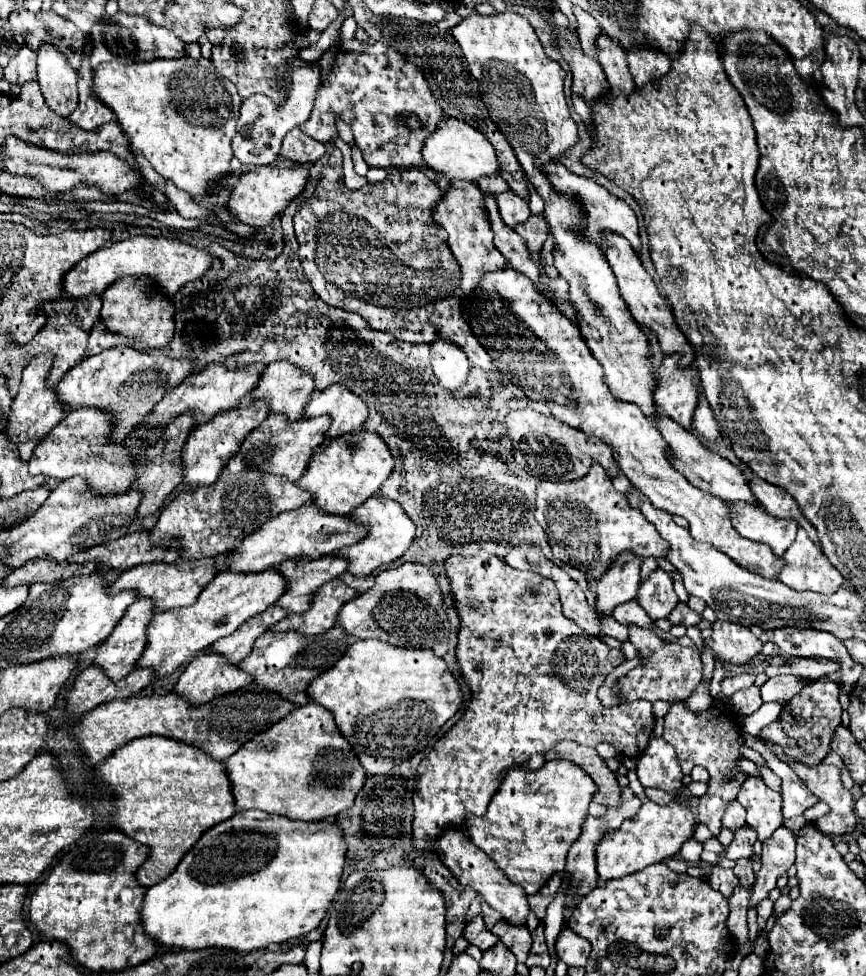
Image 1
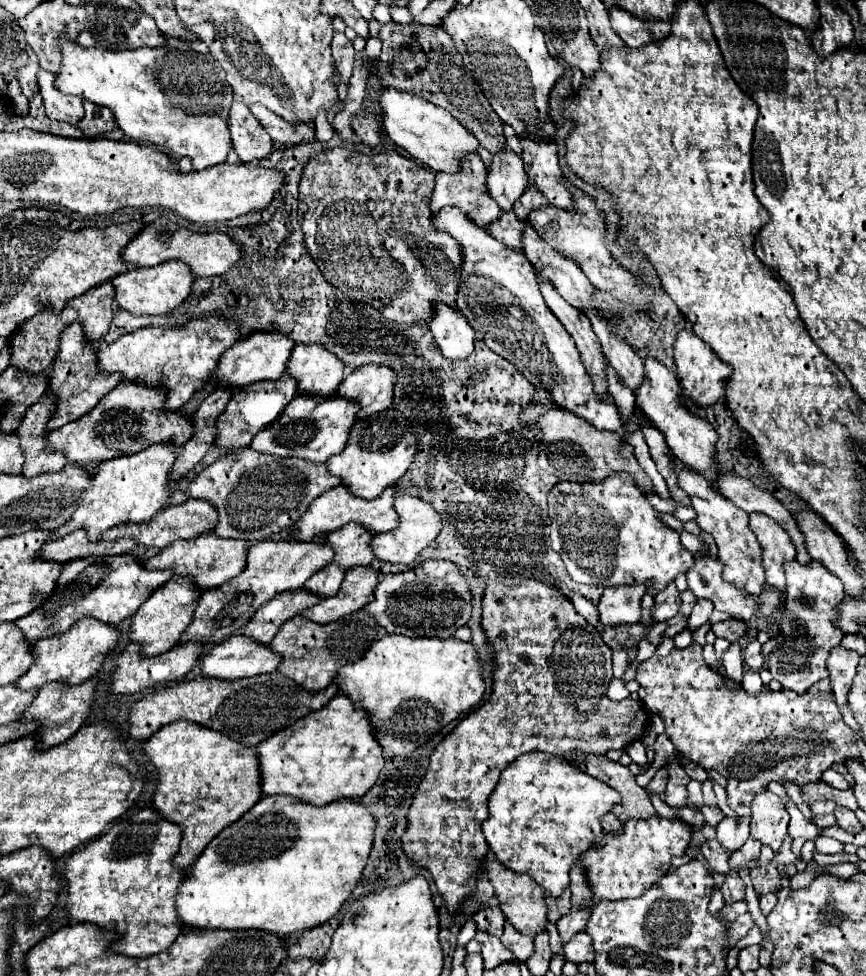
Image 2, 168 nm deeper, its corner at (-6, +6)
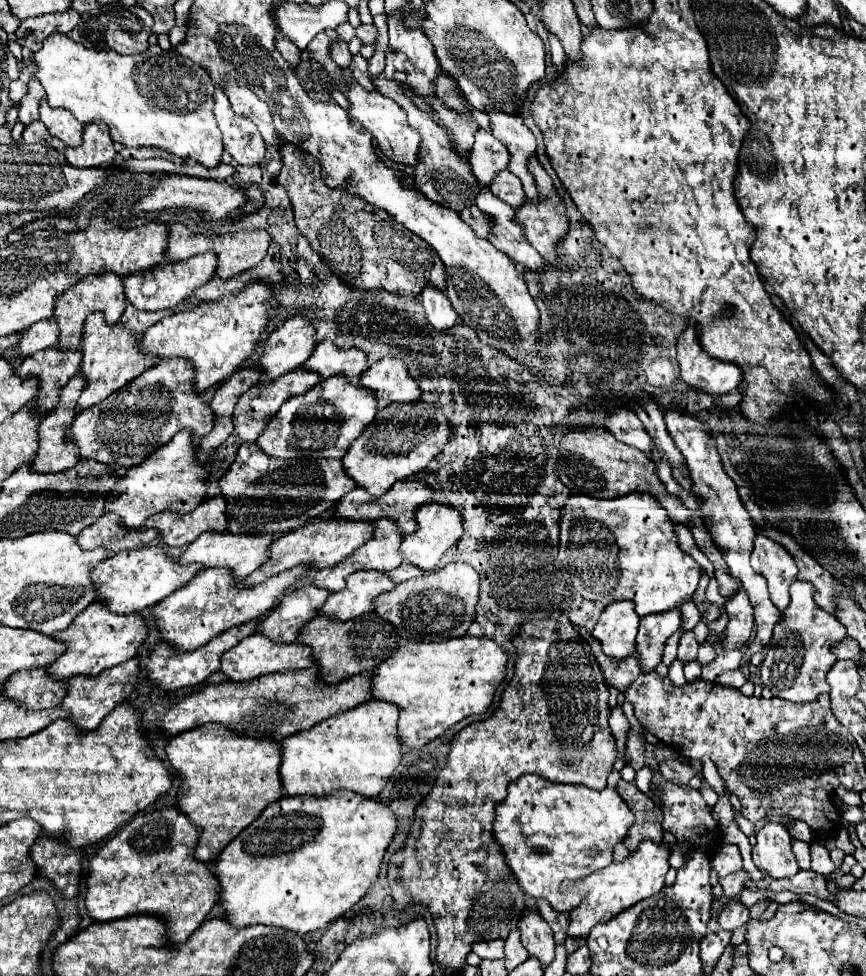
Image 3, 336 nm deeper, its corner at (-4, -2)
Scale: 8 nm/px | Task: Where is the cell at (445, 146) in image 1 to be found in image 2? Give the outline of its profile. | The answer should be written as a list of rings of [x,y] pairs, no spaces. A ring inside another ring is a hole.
[[[387,88],[379,96],[379,104],[385,114],[383,128],[387,136],[407,150],[411,158],[435,172],[459,172],[459,164],[463,164],[463,160],[467,160],[469,154],[475,154],[481,146],[479,140],[475,140],[475,134],[467,132],[467,128],[463,128],[463,124],[459,124],[459,120],[455,120],[447,110],[415,94]]]

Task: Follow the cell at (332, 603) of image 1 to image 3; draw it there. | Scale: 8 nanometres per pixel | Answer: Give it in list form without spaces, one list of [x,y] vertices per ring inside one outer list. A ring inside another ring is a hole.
[[[359,570],[347,578],[347,586],[341,592],[333,592],[323,604],[319,614],[335,616],[337,620],[349,620],[365,612],[375,610],[375,598],[395,588],[395,582],[373,570]]]

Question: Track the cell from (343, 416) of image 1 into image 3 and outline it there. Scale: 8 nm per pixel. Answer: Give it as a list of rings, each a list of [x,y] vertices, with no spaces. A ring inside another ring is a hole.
[[[381,358],[373,362],[359,380],[361,386],[375,392],[379,408],[385,408],[391,402],[415,402],[421,396],[417,382],[399,358]]]

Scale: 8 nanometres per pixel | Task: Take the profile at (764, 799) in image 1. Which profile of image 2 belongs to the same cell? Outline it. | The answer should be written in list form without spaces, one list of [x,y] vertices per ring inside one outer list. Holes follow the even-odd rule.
[[[763,790],[753,798],[751,804],[751,836],[761,840],[763,844],[771,846],[773,852],[779,850],[785,834],[787,834],[789,814],[783,806],[783,800]]]

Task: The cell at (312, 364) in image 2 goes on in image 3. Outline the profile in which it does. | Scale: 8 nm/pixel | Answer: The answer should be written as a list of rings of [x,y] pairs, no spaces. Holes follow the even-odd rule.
[[[323,340],[315,346],[311,358],[305,362],[307,370],[319,372],[321,378],[345,374],[349,382],[357,382],[365,368],[369,368],[367,354],[359,348],[339,348],[329,340]]]

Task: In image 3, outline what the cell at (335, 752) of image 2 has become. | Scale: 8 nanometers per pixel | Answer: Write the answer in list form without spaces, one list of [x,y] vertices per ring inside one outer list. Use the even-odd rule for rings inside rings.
[[[369,700],[349,712],[323,720],[311,730],[281,740],[281,780],[285,794],[327,794],[347,788],[369,798],[379,796],[403,756],[397,732],[399,712],[397,704]]]

